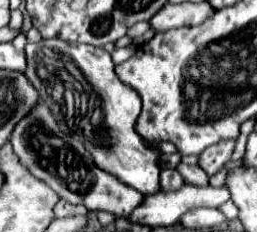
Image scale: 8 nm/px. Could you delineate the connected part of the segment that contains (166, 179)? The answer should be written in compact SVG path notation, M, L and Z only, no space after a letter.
M164 169L160 173L160 191L178 191L182 185L182 175L176 169Z

